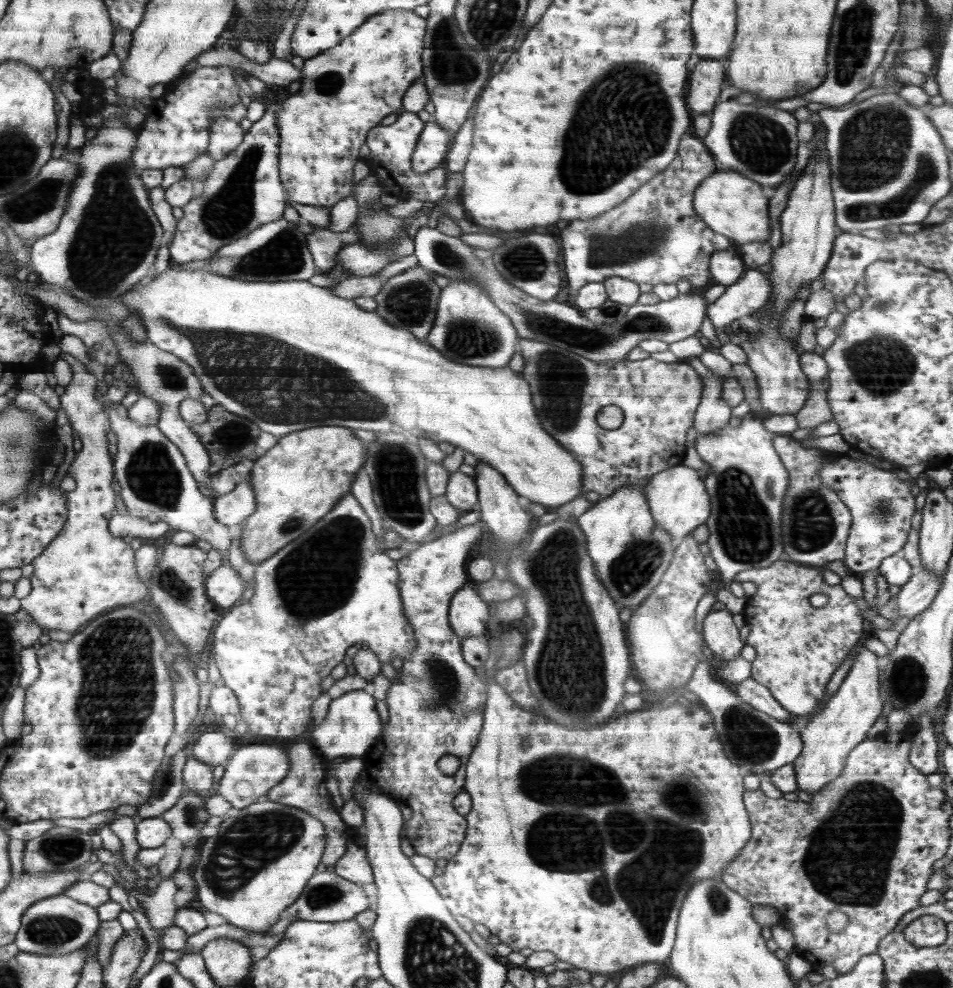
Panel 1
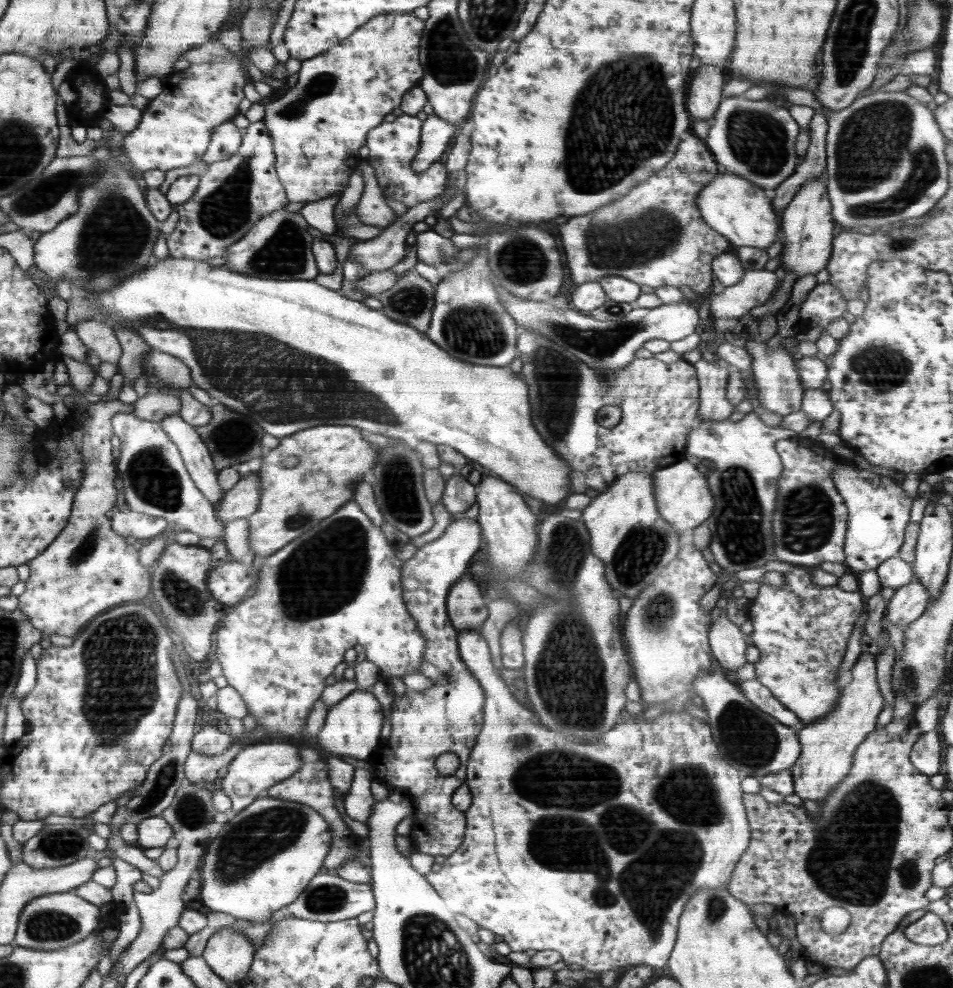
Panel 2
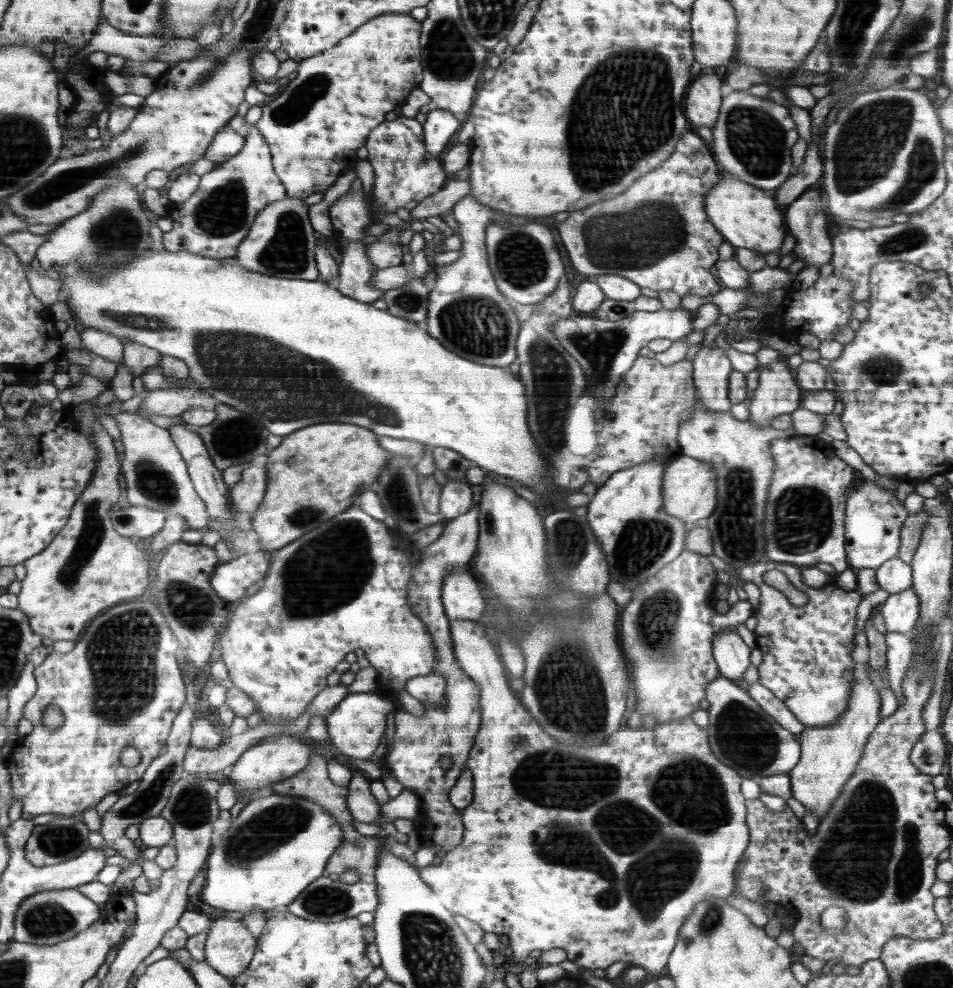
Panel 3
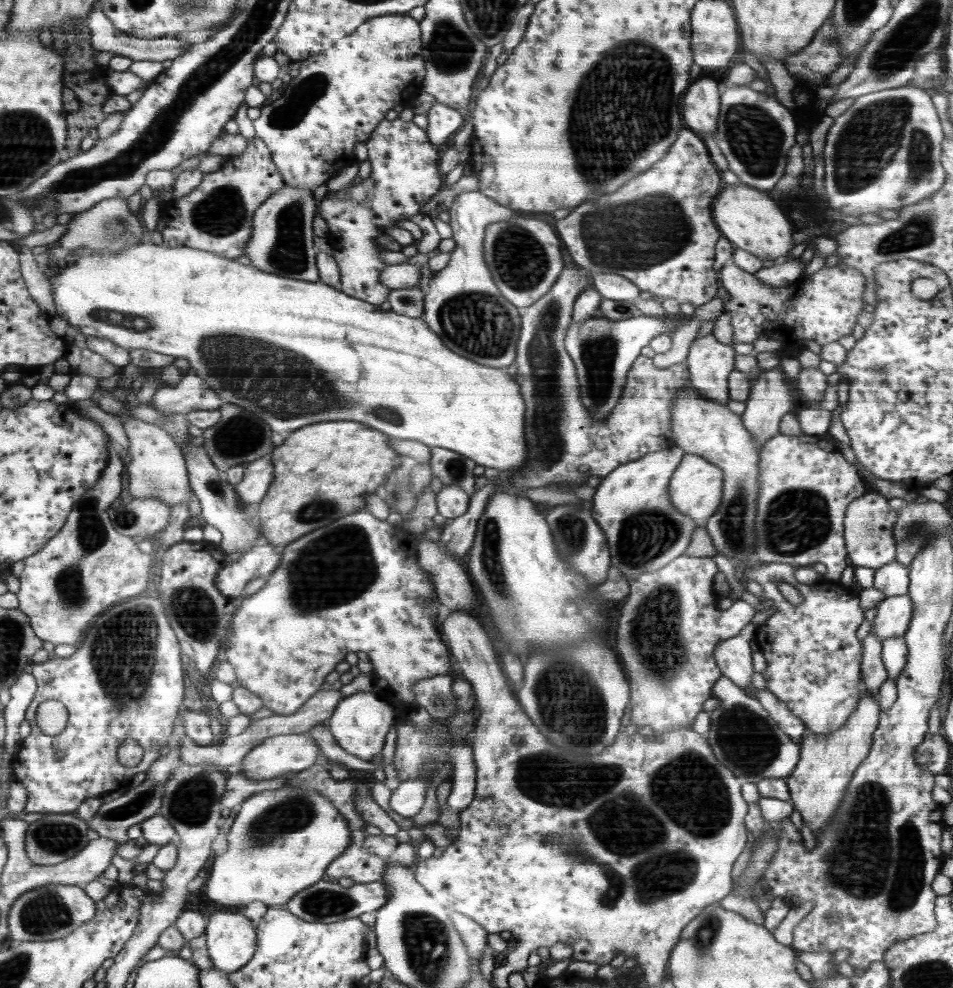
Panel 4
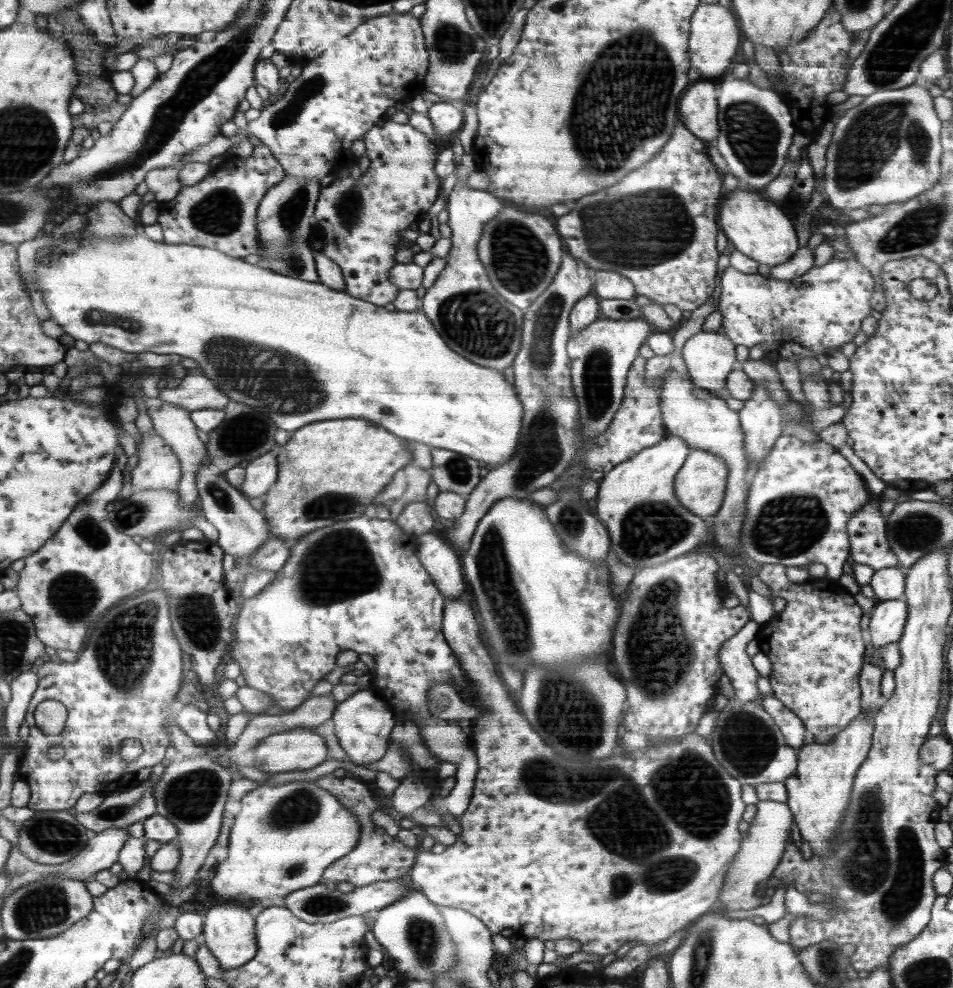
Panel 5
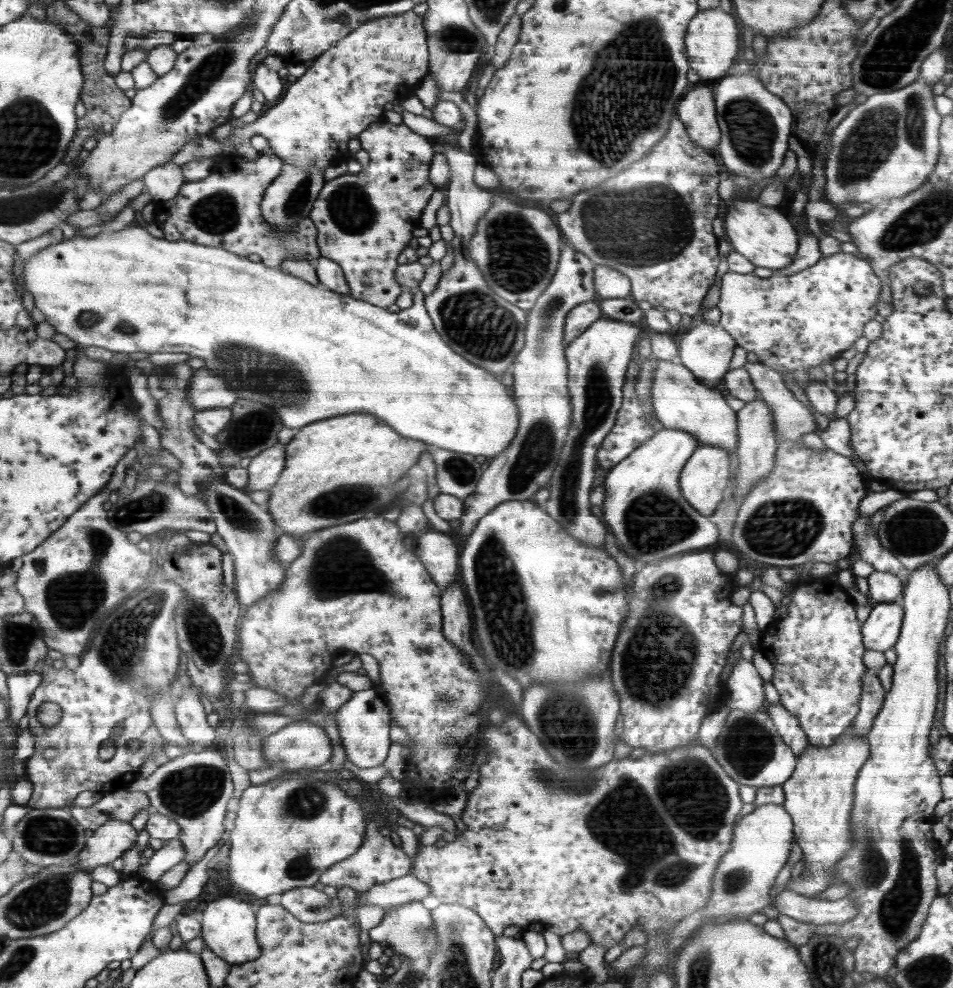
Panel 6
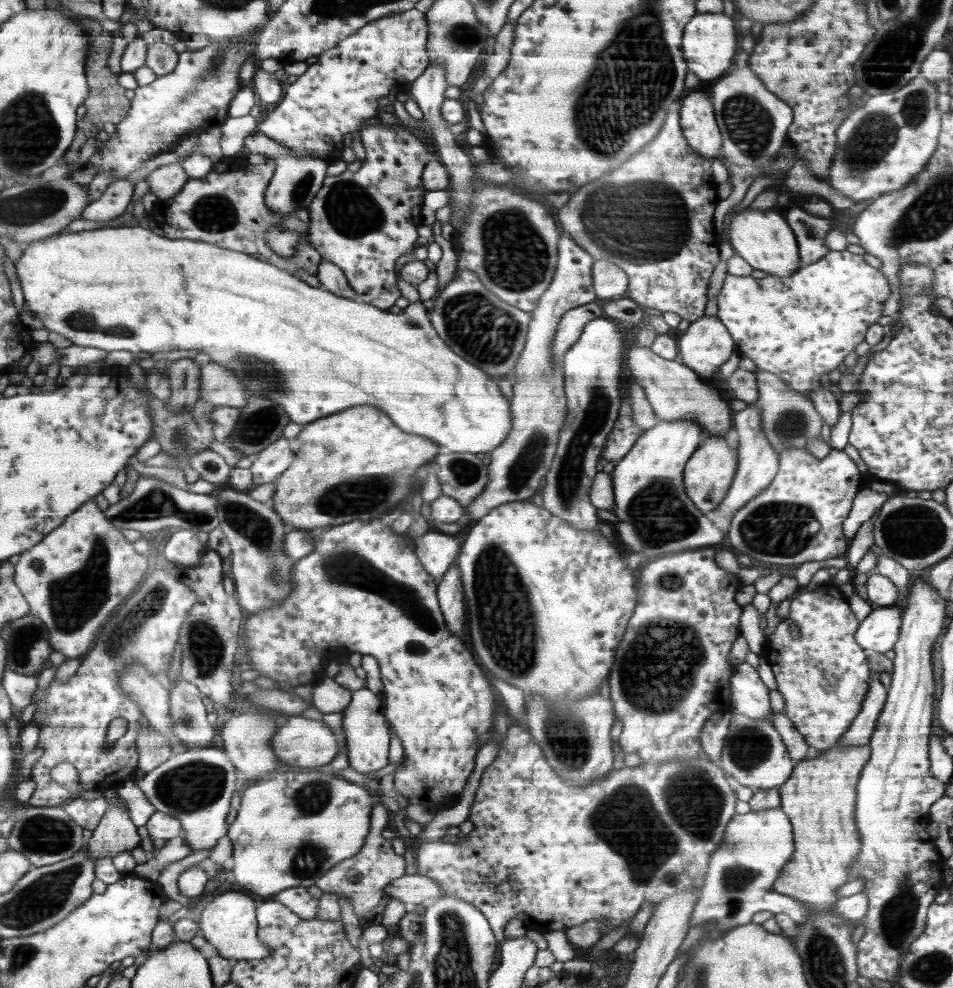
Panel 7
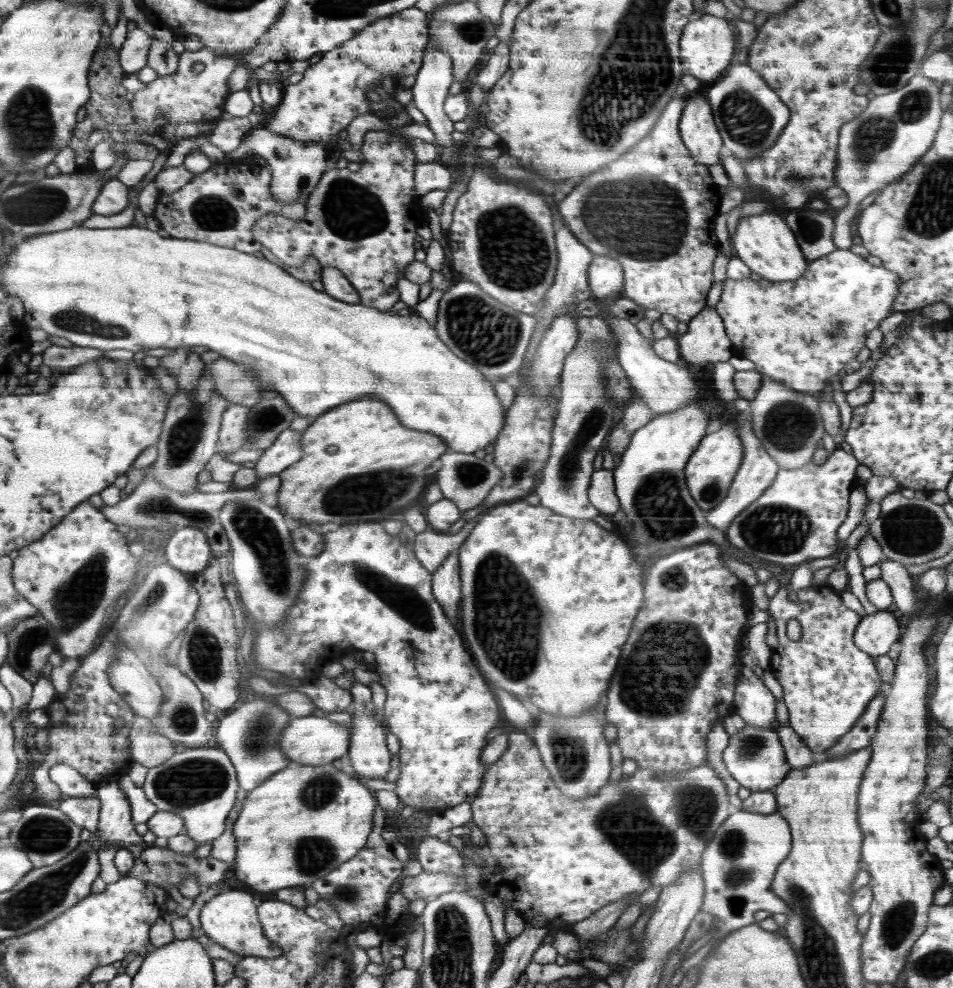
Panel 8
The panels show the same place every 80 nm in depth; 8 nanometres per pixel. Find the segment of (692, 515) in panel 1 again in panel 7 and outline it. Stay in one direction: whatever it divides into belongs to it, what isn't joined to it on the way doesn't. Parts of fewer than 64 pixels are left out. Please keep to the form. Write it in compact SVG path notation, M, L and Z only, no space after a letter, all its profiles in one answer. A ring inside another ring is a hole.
M708 437L702 447L697 448L694 454L688 458L688 464L684 466L683 485L684 492L689 496L690 501L697 506L702 513L708 514L715 510L720 500L729 492L732 478L736 478L736 464L740 461L736 458L736 452L726 444L724 437Z

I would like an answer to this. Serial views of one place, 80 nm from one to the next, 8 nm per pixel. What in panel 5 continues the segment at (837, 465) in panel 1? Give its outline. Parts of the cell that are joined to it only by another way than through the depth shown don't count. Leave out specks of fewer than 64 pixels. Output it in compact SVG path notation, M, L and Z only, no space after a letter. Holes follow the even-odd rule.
M870 497L868 502L865 502L864 506L860 508L860 512L854 515L854 520L849 520L850 540L854 540L854 544L850 544L850 548L854 548L854 556L851 556L851 559L855 564L865 564L871 566L874 570L900 566L887 539L886 519L887 517L880 512L878 502L874 502Z

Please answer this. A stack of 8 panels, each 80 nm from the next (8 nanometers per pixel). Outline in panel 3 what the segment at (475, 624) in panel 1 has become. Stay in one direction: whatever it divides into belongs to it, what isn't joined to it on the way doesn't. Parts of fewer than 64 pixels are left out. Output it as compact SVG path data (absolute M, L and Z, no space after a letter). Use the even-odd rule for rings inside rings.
M467 570L451 572L443 584L443 604L449 620L482 618L485 604L478 578Z

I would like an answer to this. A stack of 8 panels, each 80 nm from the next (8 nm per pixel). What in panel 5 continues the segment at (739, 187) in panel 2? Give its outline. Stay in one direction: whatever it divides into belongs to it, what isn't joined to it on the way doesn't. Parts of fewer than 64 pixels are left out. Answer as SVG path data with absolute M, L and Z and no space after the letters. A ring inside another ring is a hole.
M752 192L727 193L721 204L721 225L733 250L746 253L754 260L768 266L784 264L796 254L798 238L792 220L778 206L766 202L760 194Z

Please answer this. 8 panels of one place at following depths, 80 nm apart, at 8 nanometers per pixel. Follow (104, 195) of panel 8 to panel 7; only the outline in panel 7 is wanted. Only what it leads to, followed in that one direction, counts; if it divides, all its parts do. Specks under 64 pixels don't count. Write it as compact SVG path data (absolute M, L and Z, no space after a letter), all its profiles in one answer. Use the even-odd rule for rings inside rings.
M126 179L110 183L106 191L82 211L80 219L111 220L114 216L122 215L134 194L134 186Z

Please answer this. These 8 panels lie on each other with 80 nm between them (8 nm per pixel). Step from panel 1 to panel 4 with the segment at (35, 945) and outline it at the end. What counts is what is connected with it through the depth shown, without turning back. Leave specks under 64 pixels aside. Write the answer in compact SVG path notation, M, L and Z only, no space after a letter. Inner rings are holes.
M46 884L21 895L9 911L9 938L22 942L50 942L68 936L97 915L96 901L82 886Z

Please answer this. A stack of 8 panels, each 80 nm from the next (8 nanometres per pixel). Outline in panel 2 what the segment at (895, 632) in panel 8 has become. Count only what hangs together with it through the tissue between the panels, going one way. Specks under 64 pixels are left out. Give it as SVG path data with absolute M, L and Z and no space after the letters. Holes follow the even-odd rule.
M916 578L906 586L897 588L892 598L887 602L885 612L888 620L896 626L905 628L924 614L930 595L926 587Z

